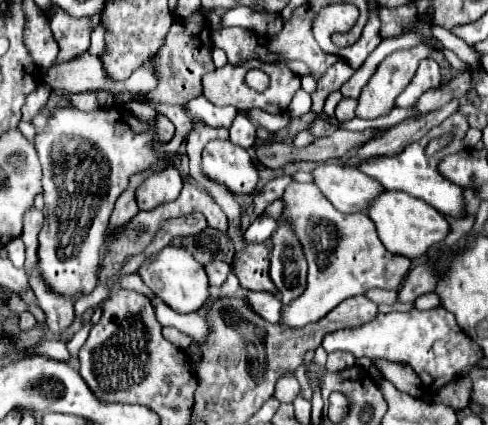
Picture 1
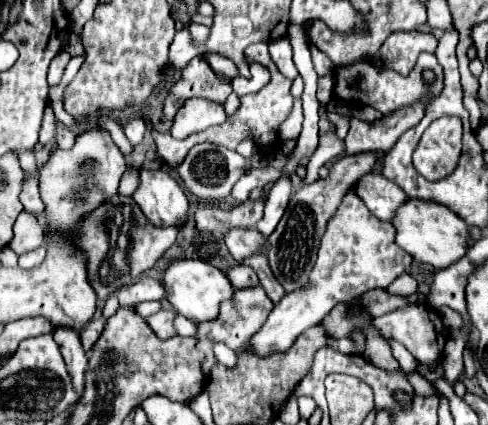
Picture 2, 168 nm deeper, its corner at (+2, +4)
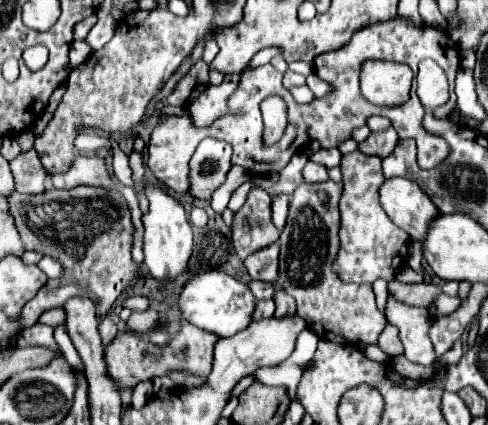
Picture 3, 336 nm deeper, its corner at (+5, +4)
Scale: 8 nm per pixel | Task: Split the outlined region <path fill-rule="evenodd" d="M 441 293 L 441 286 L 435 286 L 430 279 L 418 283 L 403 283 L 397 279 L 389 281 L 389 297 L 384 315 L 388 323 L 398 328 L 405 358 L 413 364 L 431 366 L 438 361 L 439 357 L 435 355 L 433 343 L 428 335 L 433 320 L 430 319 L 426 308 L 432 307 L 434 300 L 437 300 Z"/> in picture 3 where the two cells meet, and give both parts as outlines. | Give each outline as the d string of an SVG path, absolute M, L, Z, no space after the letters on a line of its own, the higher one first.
M393 279L388 284L388 295L409 306L430 308L441 293L441 286L435 286L430 279L418 283L403 283Z
M389 296L384 315L388 323L398 328L404 355L409 362L431 366L438 361L428 335L433 320L426 308L409 306Z

